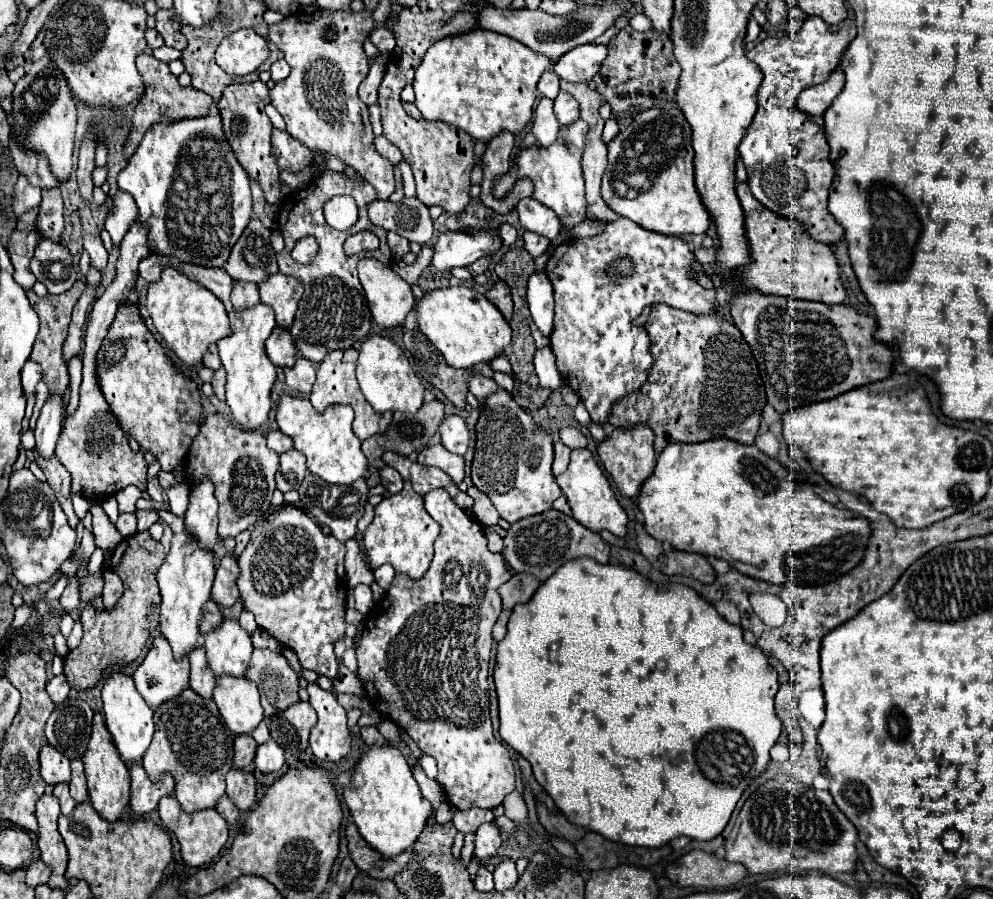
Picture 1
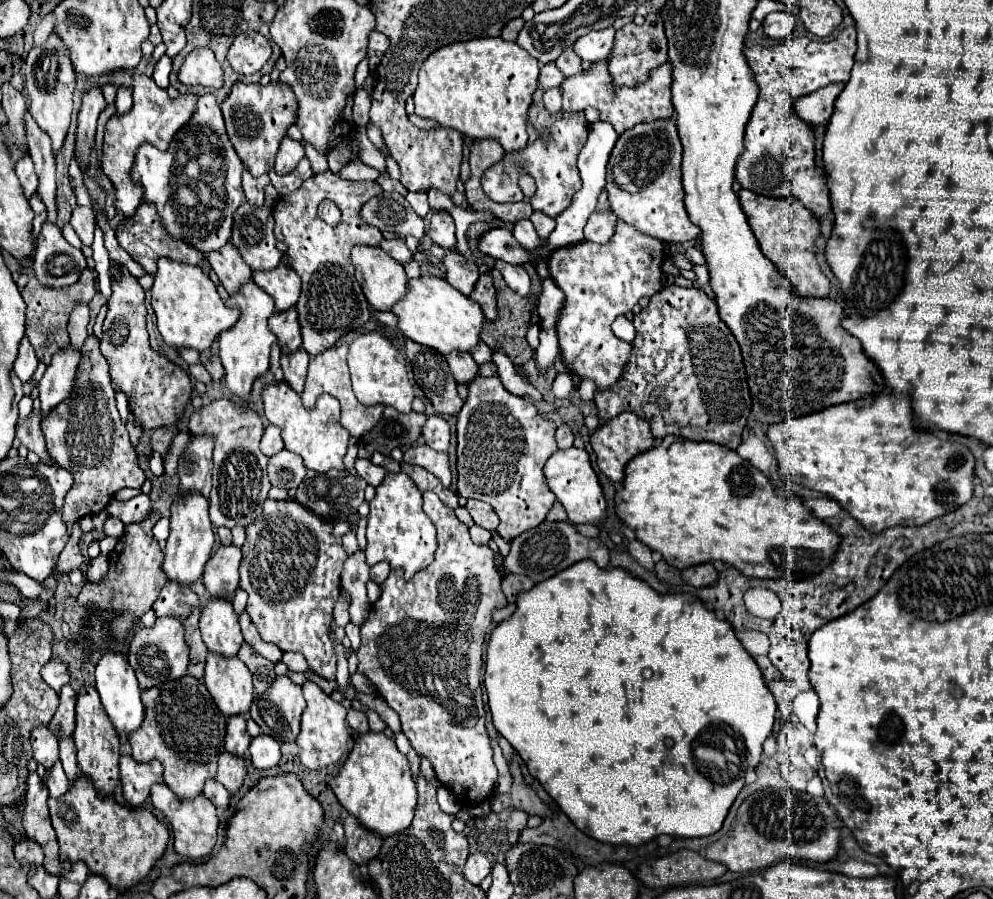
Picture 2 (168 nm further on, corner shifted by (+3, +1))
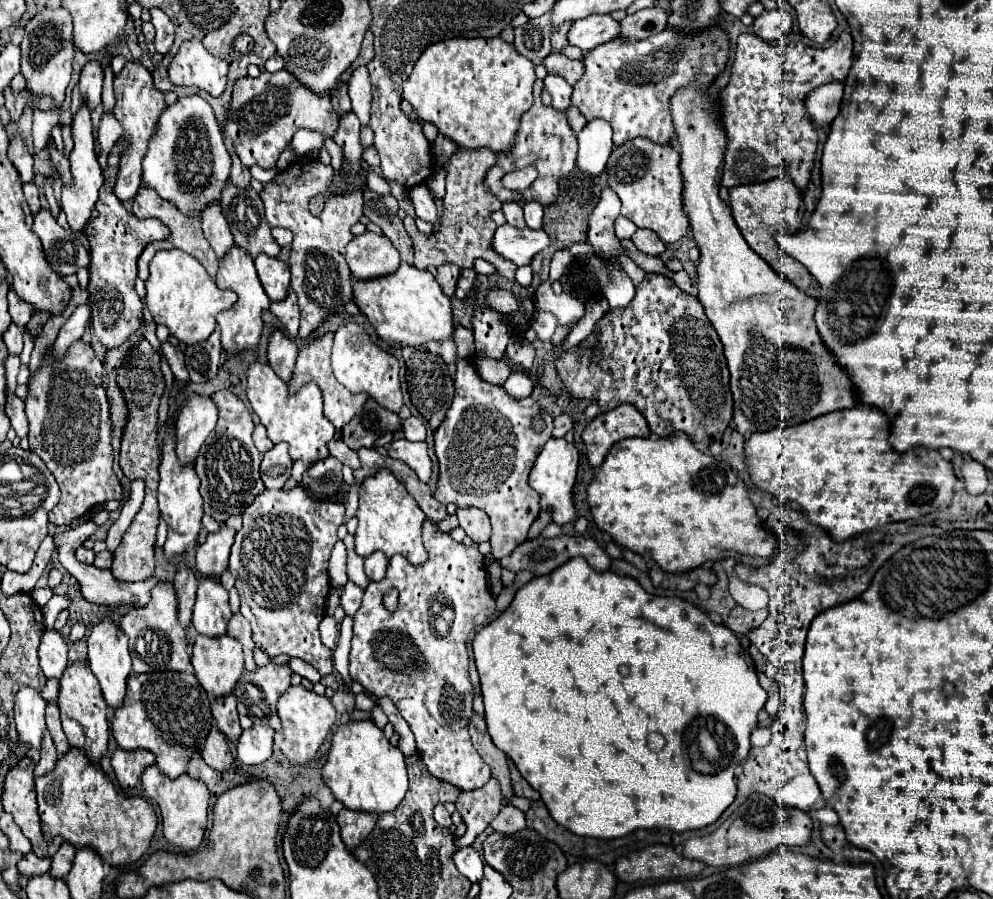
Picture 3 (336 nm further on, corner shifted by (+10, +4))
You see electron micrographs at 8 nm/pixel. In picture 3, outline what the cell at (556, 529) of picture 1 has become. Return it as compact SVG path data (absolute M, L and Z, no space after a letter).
M538 535L536 539L526 539L522 541L510 555L502 557L500 563L502 567L518 573L518 571L530 571L534 575L548 575L550 571L554 571L556 567L564 565L568 559L572 557L584 557L592 569L596 571L606 571L610 567L610 557L604 553L602 547L598 547L598 543L592 537L572 537L572 535L560 535L560 537L544 537Z

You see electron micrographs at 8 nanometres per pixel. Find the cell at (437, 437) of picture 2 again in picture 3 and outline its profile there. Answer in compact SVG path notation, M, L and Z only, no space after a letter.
M418 417L404 421L404 437L408 441L426 441L426 425Z

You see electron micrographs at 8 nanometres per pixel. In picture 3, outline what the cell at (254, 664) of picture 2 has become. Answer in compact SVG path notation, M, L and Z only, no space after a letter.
M236 613L232 619L230 619L230 627L228 627L228 635L232 635L236 641L242 643L244 647L244 663L246 663L246 669L248 671L256 671L258 665L254 661L254 641L252 641L252 633L250 633L250 625L246 623L246 619Z

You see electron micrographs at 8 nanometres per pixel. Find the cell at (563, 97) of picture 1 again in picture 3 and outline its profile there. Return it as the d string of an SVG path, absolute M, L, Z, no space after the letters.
M710 27L706 33L696 37L684 37L670 29L664 29L658 35L652 35L644 41L632 41L632 39L614 39L604 45L598 45L596 49L588 51L584 61L584 73L580 81L574 85L572 93L572 105L580 109L580 113L592 121L592 119L604 119L614 129L614 143L622 145L626 139L632 137L646 137L656 139L656 143L668 143L674 139L674 127L670 117L668 99L684 85L690 85L694 79L698 79L702 85L716 79L716 75L724 69L724 63L728 59L728 35L720 27Z

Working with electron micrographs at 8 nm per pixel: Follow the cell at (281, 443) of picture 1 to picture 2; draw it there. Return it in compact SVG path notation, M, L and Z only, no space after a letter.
M267 426L267 428L265 428L265 434L263 434L263 438L261 438L261 452L263 452L265 456L273 456L273 454L277 454L281 448L285 448L285 446L283 446L283 440L281 440L281 434L279 434L277 426Z

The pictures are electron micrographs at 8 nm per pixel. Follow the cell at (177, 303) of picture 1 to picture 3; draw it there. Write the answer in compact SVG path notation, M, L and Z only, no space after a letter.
M180 249L158 251L150 261L150 277L146 281L146 305L158 325L166 325L170 335L182 343L200 343L216 327L216 315L236 303L232 291L222 291L208 277L204 267Z

